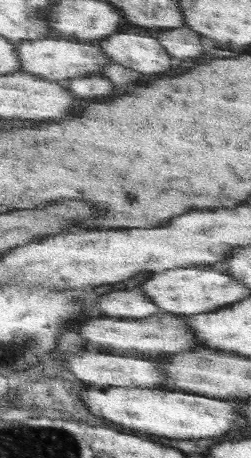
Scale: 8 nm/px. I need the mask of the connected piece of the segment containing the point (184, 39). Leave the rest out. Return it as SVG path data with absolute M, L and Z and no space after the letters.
M188 26L177 29L164 29L158 31L158 37L163 46L176 58L181 60L191 60L201 54L205 54L205 48L201 44L201 34L191 30Z

